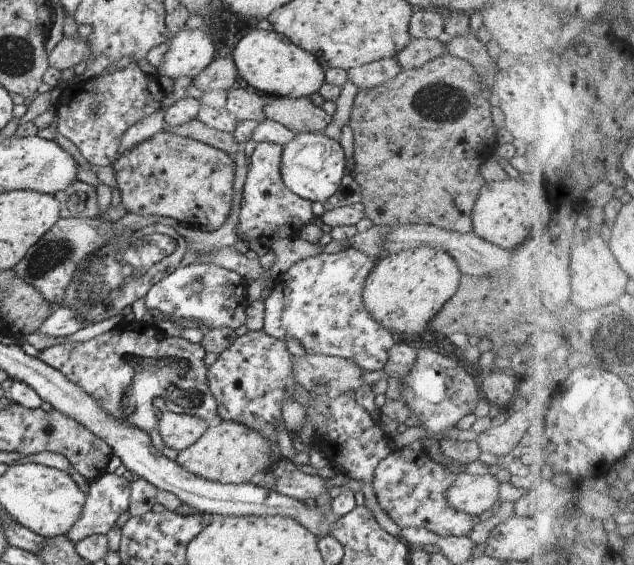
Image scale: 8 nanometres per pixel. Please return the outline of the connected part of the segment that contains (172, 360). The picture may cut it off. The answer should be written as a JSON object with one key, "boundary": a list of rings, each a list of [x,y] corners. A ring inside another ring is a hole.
{"boundary":[[[127,319],[110,331],[83,342],[66,342],[44,348],[39,358],[58,369],[68,381],[74,382],[80,389],[90,393],[102,409],[106,409],[112,419],[130,421],[146,432],[157,429],[163,413],[172,412],[200,417],[209,425],[218,421],[218,407],[214,397],[208,391],[207,371],[204,357],[206,349],[201,343],[192,343],[182,337],[172,337],[165,334],[154,323],[140,323]]]}

